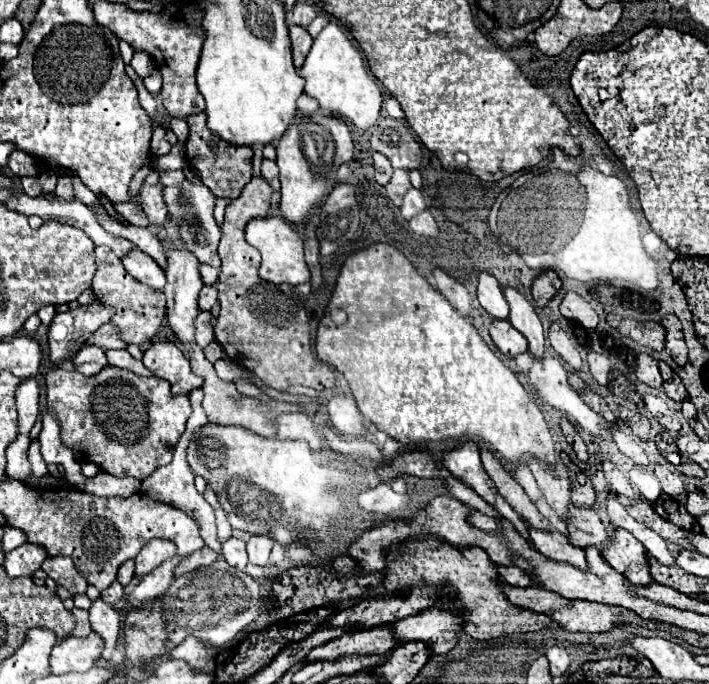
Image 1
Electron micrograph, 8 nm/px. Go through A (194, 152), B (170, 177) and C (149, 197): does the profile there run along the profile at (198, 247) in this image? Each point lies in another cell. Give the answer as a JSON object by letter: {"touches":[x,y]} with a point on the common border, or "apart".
{"A":{"touches":[209,189]},"B":{"touches":[175,184]},"C":{"touches":[164,203]}}

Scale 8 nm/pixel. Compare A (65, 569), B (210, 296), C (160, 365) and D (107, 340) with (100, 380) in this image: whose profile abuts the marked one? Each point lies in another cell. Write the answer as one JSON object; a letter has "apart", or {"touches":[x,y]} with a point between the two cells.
{"A":"apart","B":"apart","C":{"touches":[170,386]},"D":"apart"}

